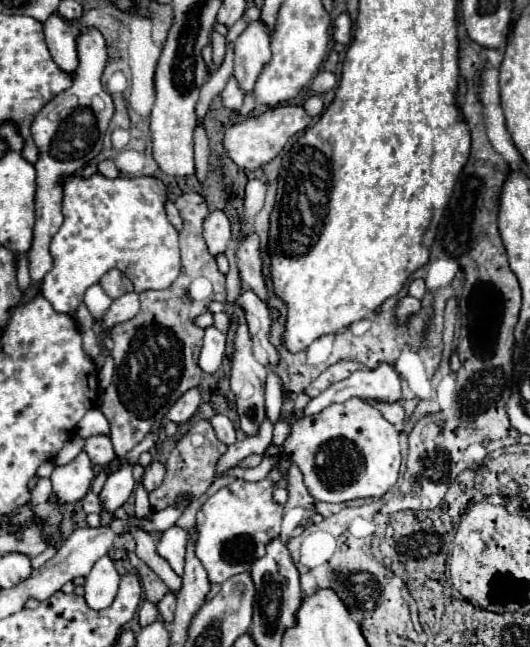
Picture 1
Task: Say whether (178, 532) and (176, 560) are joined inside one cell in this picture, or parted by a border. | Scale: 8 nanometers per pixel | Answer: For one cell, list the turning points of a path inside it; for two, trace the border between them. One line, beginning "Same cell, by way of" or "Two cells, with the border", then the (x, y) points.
Same cell, by way of (170, 546)

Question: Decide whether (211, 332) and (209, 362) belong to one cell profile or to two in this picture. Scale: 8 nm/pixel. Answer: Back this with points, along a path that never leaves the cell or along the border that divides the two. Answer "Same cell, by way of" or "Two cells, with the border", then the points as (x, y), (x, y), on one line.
Same cell, by way of (209, 344)

